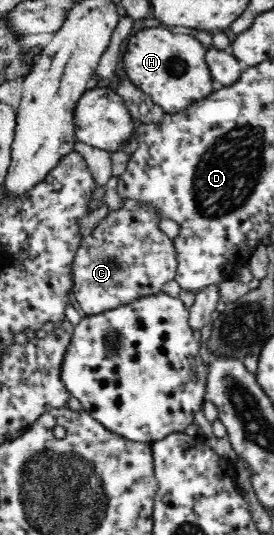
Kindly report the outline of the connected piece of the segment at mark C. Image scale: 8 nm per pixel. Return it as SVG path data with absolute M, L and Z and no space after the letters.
M123 199L122 203L122 208L112 210L90 234L84 235L85 244L76 254L77 264L72 293L86 315L120 308L138 297L159 293L162 291L162 285L168 280L175 280L178 263L176 263L174 245L172 239L158 228L160 217L154 213L154 209L142 207L138 202Z

